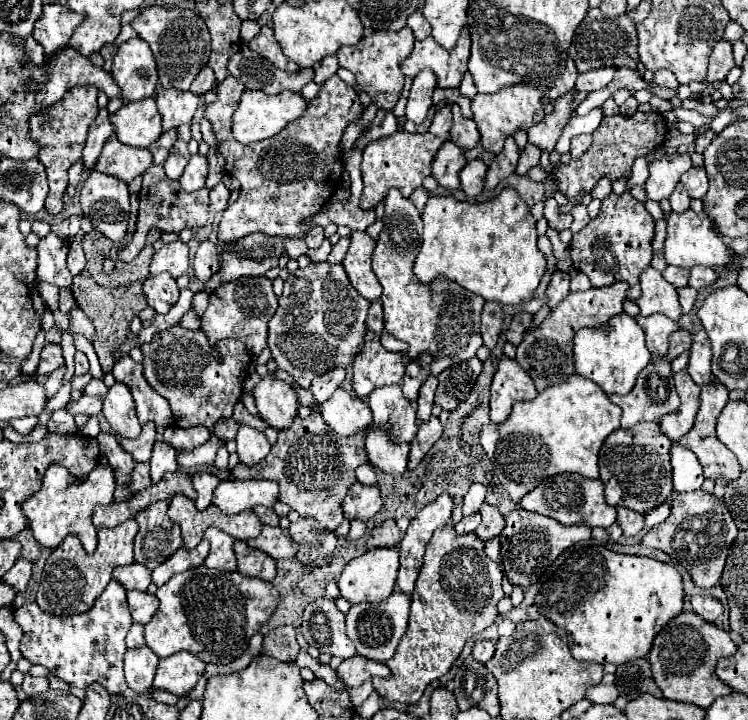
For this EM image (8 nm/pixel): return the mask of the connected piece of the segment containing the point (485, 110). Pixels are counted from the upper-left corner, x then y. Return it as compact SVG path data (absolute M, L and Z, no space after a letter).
M513 84L513 86L501 88L499 92L493 92L493 94L479 92L471 100L471 110L473 110L473 120L481 132L483 148L489 150L491 154L499 154L503 150L503 142L509 134L513 134L519 128L527 130L529 126L543 120L545 112L543 112L541 98L543 98L543 92L535 84Z

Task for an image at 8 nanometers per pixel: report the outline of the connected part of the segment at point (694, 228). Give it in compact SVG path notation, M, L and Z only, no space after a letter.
M648 200L645 203L646 210L653 217L654 221L659 219L667 222L667 238L665 238L665 260L667 264L675 264L675 266L685 266L691 268L695 264L703 264L703 266L711 266L711 268L719 268L719 266L727 266L729 262L729 254L731 250L717 238L717 234L713 232L713 224L709 220L707 214L697 214L691 208L685 212L663 212L658 202Z

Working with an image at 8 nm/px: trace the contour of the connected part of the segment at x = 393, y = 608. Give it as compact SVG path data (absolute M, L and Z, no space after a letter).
M393 592L387 600L375 604L353 604L347 612L347 636L353 640L357 654L375 662L387 662L407 630L409 604L411 600L403 592Z

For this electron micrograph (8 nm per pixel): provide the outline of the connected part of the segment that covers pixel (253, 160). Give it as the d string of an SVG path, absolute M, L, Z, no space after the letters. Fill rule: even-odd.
M335 74L309 102L307 112L295 120L295 124L283 128L283 132L277 136L279 148L269 148L275 140L267 140L263 144L239 144L231 126L233 112L239 106L241 94L245 90L245 84L233 76L227 76L215 86L217 100L205 110L205 118L211 122L217 136L217 150L225 158L225 170L241 182L239 200L225 208L219 222L219 254L227 240L237 240L251 232L303 238L307 230L301 228L301 220L317 214L333 190L341 184L341 132L363 112L355 88L345 84Z

